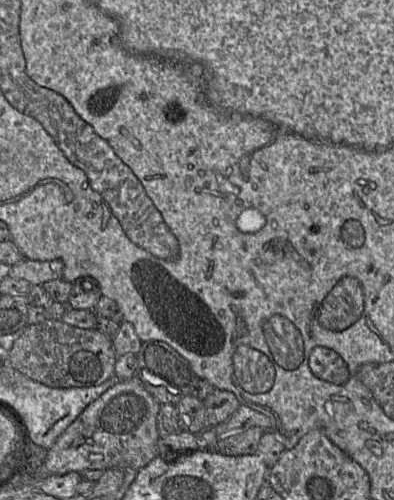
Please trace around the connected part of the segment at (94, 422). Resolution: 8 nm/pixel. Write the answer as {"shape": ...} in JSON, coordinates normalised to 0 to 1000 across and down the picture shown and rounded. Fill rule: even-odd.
{"shape":[[[307,760],[231,804],[119,898],[117,952],[282,936],[353,942],[401,912],[398,828],[409,806],[343,762]]]}

